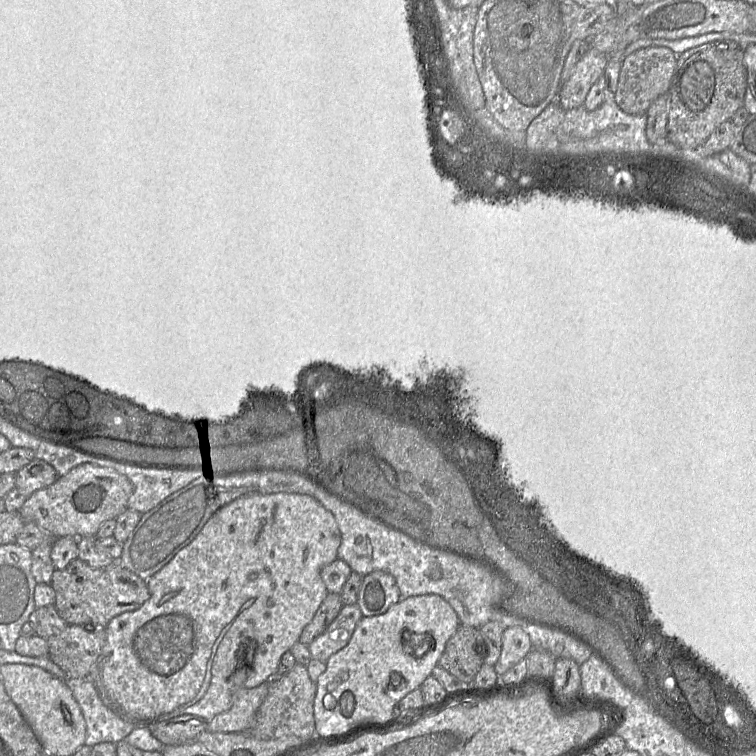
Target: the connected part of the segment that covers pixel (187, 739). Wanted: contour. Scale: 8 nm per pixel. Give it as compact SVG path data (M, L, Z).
M181 715L147 727L164 746L179 746L197 742L199 735L207 731L207 725L206 720L197 716Z

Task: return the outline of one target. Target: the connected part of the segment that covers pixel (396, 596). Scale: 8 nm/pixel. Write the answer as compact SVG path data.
M373 571L362 578L356 604L363 617L377 616L401 599L395 578L385 571Z

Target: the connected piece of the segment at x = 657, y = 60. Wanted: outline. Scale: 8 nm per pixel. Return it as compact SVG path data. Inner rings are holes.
M647 47L634 51L622 62L615 93L617 105L626 113L646 114L659 96L668 93L677 65L676 55L667 47Z

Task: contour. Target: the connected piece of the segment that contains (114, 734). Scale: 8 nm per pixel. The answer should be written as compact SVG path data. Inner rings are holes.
M90 678L66 679L86 722L85 745L93 747L103 742L117 744L136 727L110 710L101 700Z

